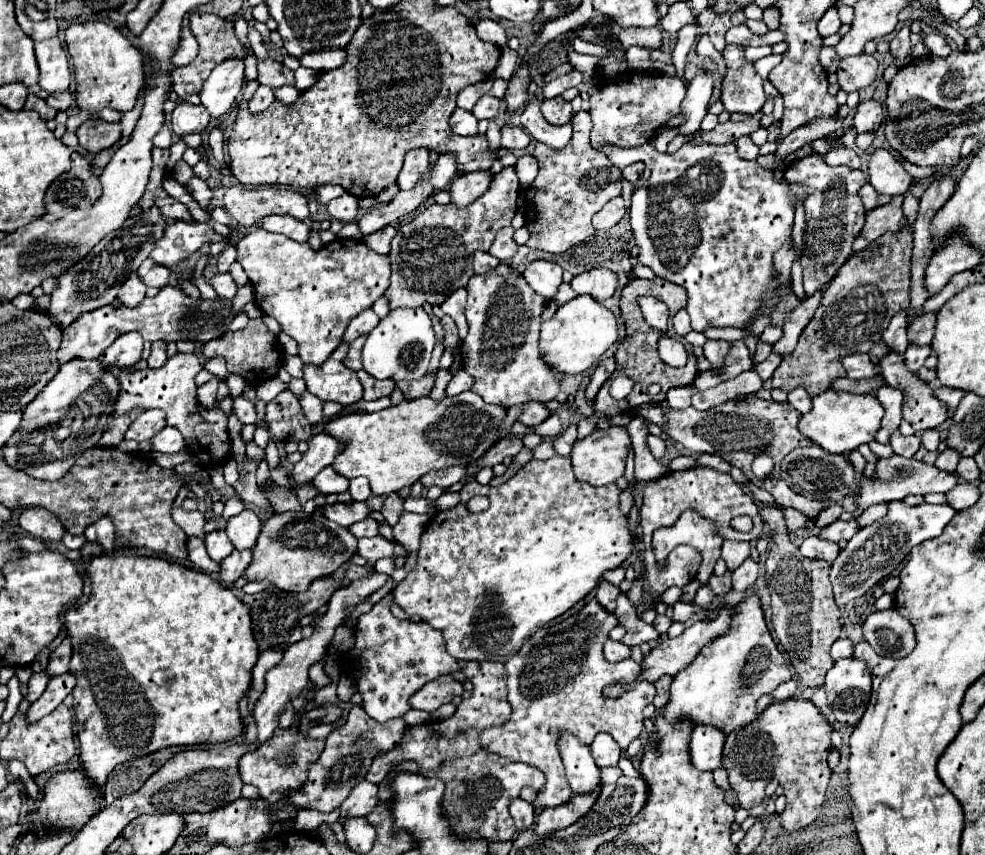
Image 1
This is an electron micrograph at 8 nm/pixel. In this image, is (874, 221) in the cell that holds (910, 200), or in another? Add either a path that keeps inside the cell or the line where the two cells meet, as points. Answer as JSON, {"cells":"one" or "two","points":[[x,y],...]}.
{"cells":"two","points":[[903,195],[904,200],[902,203],[902,211],[904,214],[905,224]]}

